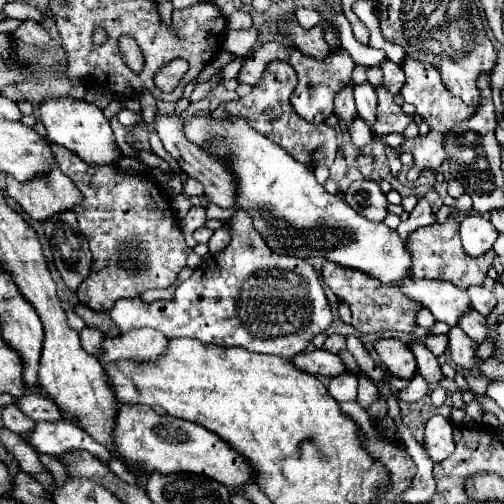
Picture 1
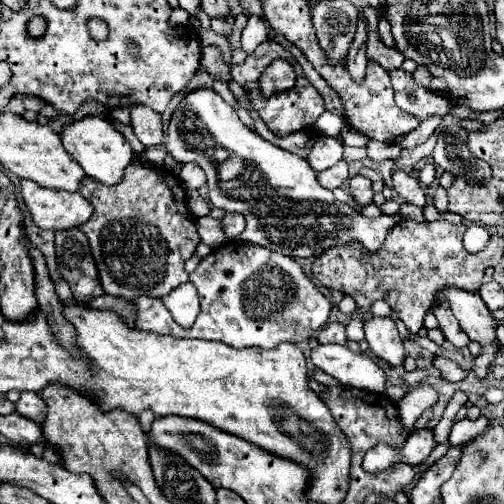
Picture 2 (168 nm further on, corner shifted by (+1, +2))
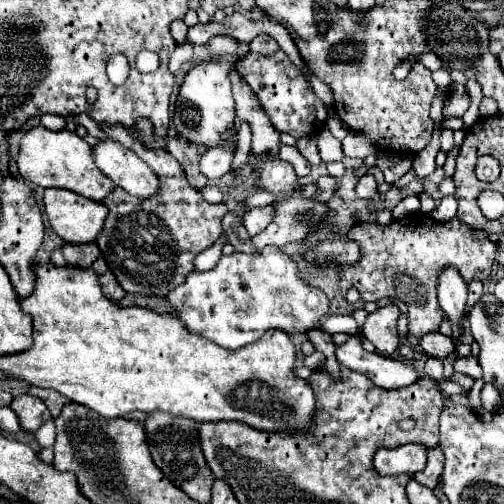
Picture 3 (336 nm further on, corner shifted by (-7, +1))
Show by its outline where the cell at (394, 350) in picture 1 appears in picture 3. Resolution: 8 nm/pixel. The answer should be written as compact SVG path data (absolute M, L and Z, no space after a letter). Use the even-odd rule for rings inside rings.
M394 304L382 306L376 312L368 314L366 322L362 324L362 336L368 338L378 352L382 354L394 354L400 346L400 336L396 330L400 310Z

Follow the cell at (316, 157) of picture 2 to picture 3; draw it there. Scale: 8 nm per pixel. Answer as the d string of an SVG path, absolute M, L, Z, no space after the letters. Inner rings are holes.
M324 128L318 134L318 150L320 150L320 158L322 162L338 162L344 158L342 154L342 144L340 140L336 140L328 128Z

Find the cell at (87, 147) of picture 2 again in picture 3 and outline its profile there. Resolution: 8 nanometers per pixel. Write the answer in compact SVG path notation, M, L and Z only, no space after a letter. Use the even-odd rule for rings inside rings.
M104 140L92 148L94 162L116 186L136 198L150 198L158 192L156 172L132 150L114 140Z

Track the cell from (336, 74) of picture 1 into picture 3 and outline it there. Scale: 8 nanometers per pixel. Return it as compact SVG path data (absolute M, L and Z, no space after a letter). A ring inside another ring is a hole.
M278 50L272 56L264 56L258 52L248 52L244 58L236 62L236 70L248 82L252 92L258 96L264 112L268 114L270 122L278 132L292 134L294 138L316 136L326 126L326 108L322 100L312 92L310 84L302 76L302 72L288 60L288 56Z

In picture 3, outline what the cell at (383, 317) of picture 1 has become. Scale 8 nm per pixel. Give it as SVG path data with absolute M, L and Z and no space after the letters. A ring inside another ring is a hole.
M420 212L394 220L388 226L358 222L348 230L348 238L360 244L362 258L354 266L338 266L340 278L358 288L364 302L376 302L384 296L400 298L408 308L408 342L412 346L420 344L424 334L438 332L444 320L444 310L440 310L436 300L440 270L444 266L456 266L466 282L486 282L494 256L500 250L484 230L470 228L458 218L436 222Z

